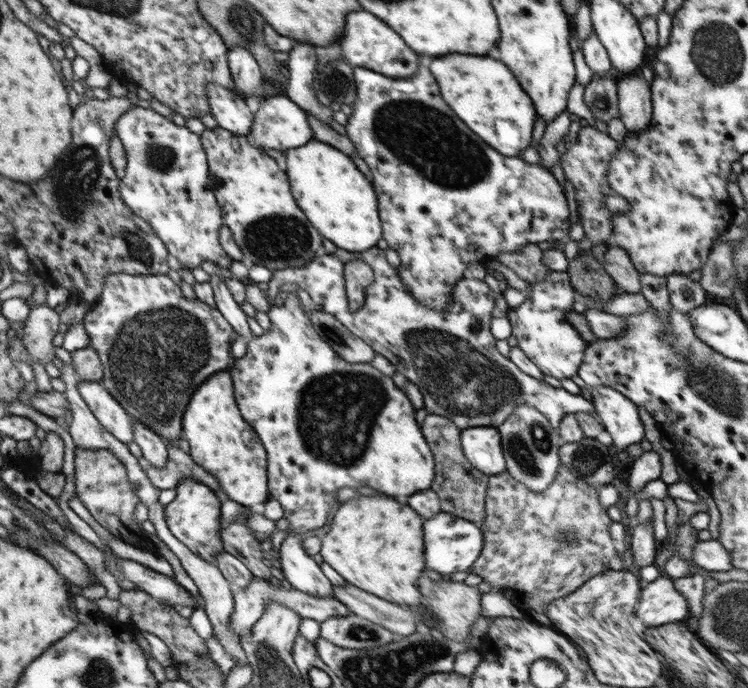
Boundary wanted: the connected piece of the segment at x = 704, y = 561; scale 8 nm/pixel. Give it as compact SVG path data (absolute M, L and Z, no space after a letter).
M706 540L696 543L692 554L693 562L709 572L728 572L732 569L732 560L727 548L717 540Z

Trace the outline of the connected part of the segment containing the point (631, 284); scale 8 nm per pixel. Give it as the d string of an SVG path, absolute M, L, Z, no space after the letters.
M609 247L602 257L604 270L624 293L638 294L641 290L640 272L622 247Z

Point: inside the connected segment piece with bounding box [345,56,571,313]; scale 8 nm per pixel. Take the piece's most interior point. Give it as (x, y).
(445, 199)

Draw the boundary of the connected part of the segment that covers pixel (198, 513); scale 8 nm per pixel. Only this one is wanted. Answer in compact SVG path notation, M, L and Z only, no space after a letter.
M185 478L175 488L176 499L165 506L165 520L170 533L188 547L196 556L215 565L216 557L224 552L220 532L224 528L221 521L220 500L214 495L213 489L194 478Z

